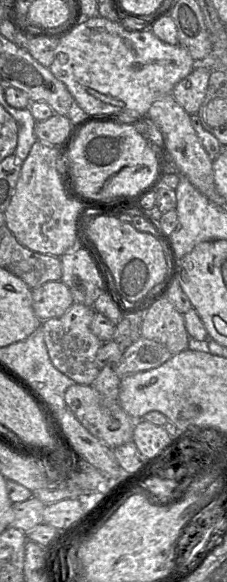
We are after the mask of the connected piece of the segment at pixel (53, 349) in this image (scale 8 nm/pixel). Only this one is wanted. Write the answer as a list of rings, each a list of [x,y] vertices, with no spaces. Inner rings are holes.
[[[73,303],[61,317],[47,319],[41,323],[44,342],[54,367],[76,384],[87,386],[92,385],[100,371],[96,367],[95,357],[102,342],[90,329],[94,313],[93,307]]]

